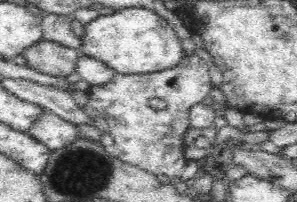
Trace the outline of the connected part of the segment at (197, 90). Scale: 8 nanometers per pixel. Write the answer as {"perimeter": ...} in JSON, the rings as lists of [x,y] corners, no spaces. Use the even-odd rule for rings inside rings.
{"perimeter":[[[194,54],[166,71],[142,75],[115,74],[108,83],[88,89],[88,104],[106,120],[107,131],[114,138],[111,152],[116,158],[143,167],[154,176],[168,176],[176,182],[182,180],[189,162],[185,157],[184,135],[191,125],[190,110],[210,95],[212,87],[206,62]],[[150,99],[164,99],[166,107],[156,110],[150,106]]]}

